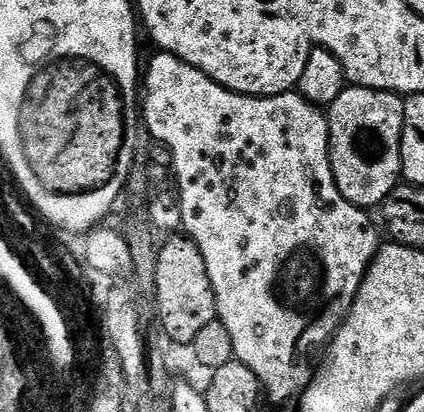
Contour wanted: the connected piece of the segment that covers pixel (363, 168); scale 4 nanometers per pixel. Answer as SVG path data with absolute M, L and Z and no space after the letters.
M346 87L340 92L338 99L334 99L334 103L327 106L328 158L334 183L341 195L359 209L372 211L375 210L375 205L376 208L383 206L384 200L395 191L401 180L400 140L404 130L404 102L405 98L399 93L387 93L381 89Z

